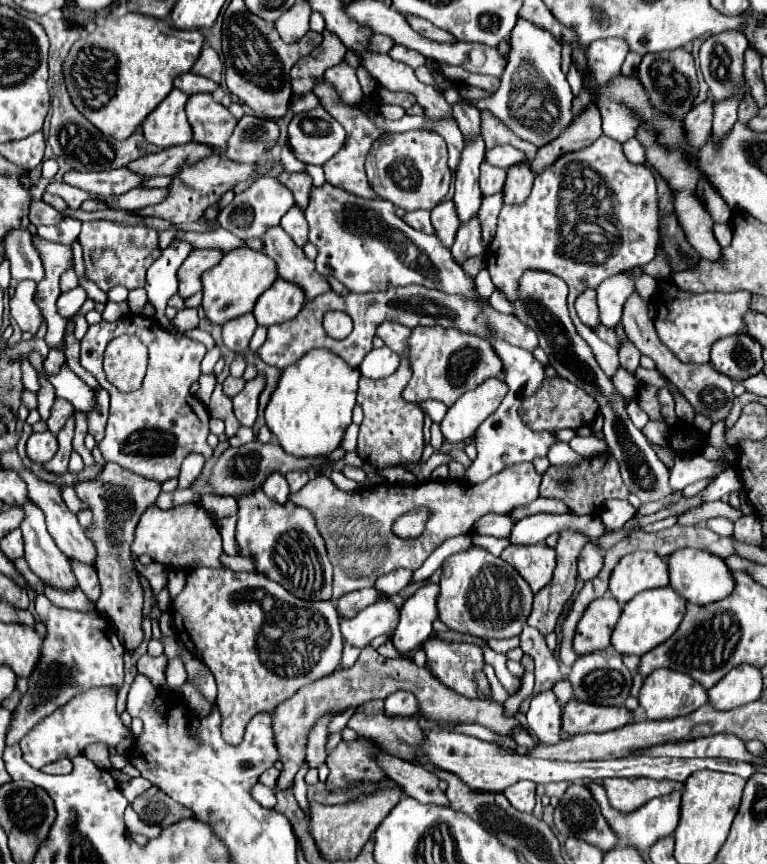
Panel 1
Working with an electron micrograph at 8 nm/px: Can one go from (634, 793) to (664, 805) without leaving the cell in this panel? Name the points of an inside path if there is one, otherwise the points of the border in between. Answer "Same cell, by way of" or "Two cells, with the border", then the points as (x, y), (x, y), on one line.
Two cells, with the border (601, 782), (605, 787), (608, 803), (619, 812), (633, 812), (633, 810), (637, 810), (637, 808), (646, 804), (649, 800), (682, 791)

